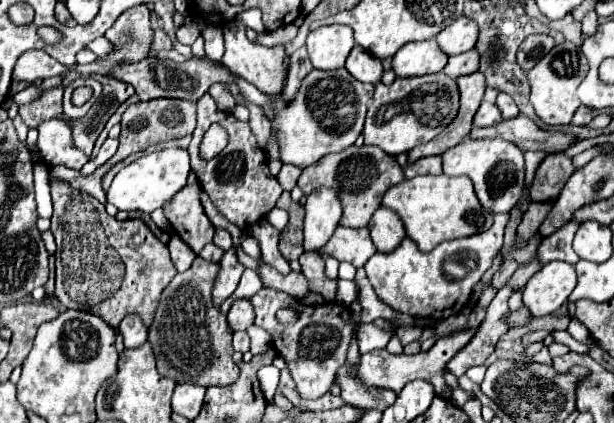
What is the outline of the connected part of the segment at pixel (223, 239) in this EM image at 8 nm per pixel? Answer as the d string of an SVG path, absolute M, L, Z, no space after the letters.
M215 229L213 243L215 243L219 249L223 249L223 251L227 251L227 249L233 245L233 243L231 243L231 235L229 235L225 229Z

